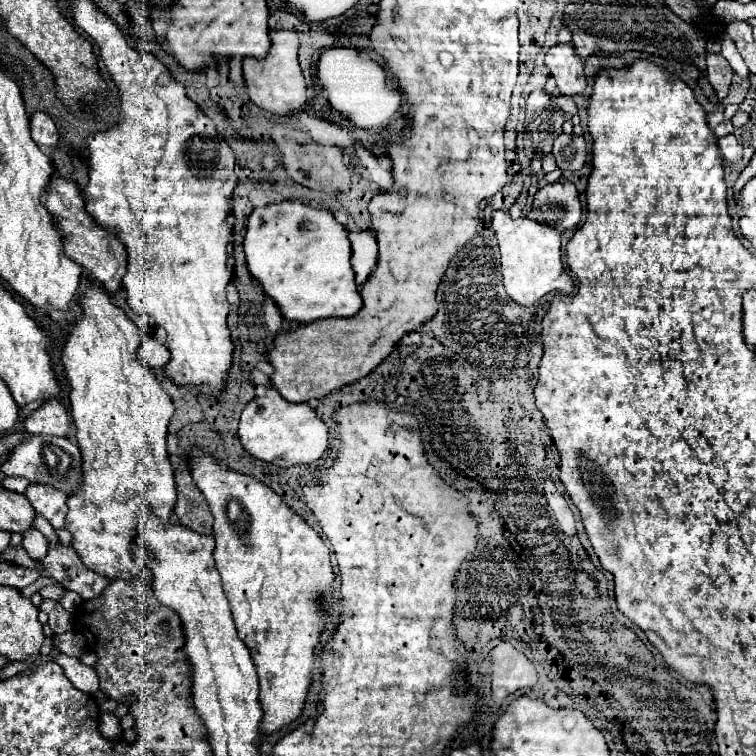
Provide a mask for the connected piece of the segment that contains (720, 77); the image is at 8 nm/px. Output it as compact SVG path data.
M708 52L708 68L706 68L706 78L710 80L710 84L714 86L718 98L724 98L728 94L730 88L730 80L734 76L732 66L728 64L728 60L720 54L712 54Z

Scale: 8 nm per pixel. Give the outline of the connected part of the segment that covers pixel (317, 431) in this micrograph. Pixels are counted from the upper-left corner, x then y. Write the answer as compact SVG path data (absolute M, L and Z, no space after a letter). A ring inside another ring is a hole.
M268 388L264 396L254 398L246 404L240 416L238 438L246 452L270 464L312 464L324 454L328 446L328 426L316 416L316 412L306 402L292 404L284 400L274 388Z

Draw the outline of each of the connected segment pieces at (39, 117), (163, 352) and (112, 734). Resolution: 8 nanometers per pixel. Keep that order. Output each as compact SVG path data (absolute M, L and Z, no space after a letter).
M34 112L30 122L32 122L32 130L30 130L32 140L44 148L56 148L60 134L58 134L54 120L46 112Z
M148 338L140 346L140 358L148 368L160 370L160 368L164 368L168 364L170 352L168 352L168 348L164 344L156 342L154 338Z
M104 712L100 718L100 732L106 738L118 738L122 734L120 718L114 712Z

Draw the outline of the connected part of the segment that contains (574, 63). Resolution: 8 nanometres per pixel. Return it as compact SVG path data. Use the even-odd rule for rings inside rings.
M572 42L552 46L546 54L546 66L560 94L564 96L584 94L584 88L586 88L584 62L576 58Z

